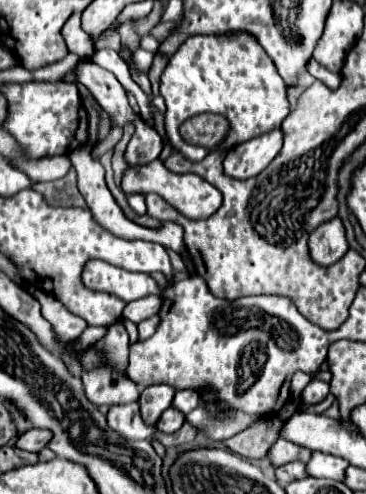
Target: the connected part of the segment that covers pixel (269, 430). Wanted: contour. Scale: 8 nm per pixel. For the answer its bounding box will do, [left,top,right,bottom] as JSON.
[224,417,284,459]

